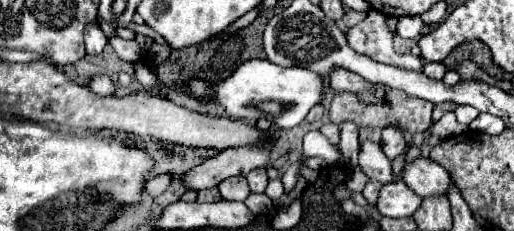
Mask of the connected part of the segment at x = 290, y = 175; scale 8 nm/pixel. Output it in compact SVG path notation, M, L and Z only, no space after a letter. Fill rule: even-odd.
M299 161L291 164L282 176L281 181L283 183L285 192L289 192L295 186L296 178L299 173L299 167L301 166L302 165Z

